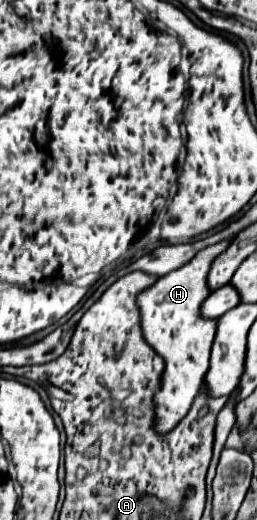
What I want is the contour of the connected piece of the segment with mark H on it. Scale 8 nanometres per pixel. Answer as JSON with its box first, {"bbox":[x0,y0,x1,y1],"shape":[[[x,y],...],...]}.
{"bbox":[138,239,232,433],"shape":[[[232,239],[220,241],[208,249],[202,249],[196,253],[192,261],[188,261],[184,267],[164,275],[160,281],[156,281],[152,287],[142,291],[138,295],[138,307],[142,315],[142,329],[146,341],[164,357],[166,369],[162,373],[162,385],[156,395],[156,425],[154,429],[158,433],[172,431],[178,421],[188,413],[196,393],[200,391],[204,373],[210,365],[210,347],[216,335],[218,319],[204,319],[200,315],[200,305],[206,301],[210,289],[208,289],[208,269]]]}

